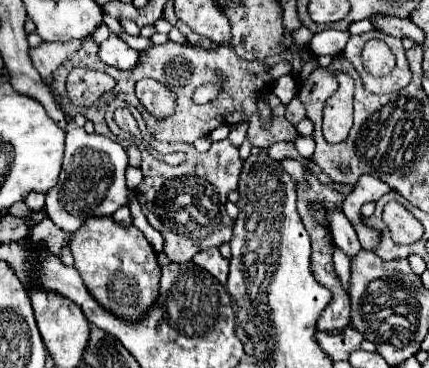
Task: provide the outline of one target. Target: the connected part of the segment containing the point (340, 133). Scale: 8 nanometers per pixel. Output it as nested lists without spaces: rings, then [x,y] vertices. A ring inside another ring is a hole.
[[[334,74],[340,88],[326,102],[324,108],[324,138],[328,142],[342,142],[352,128],[352,96],[354,96],[354,80],[350,74]]]

